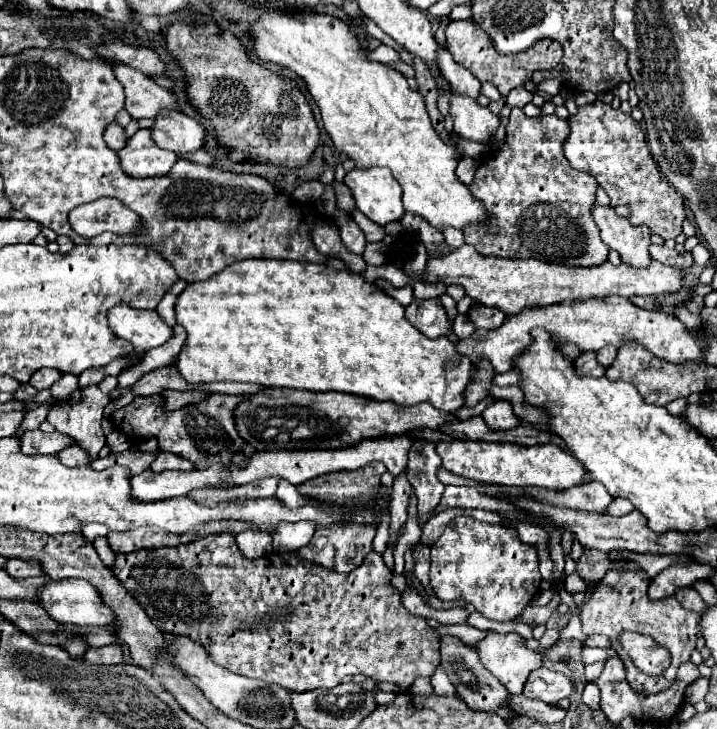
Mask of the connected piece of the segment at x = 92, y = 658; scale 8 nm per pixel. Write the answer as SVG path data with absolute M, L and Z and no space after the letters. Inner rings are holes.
M110 644L102 648L88 648L84 660L94 664L124 664L124 648L122 644Z

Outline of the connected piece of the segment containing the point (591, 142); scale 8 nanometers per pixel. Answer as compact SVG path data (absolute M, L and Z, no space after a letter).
M594 102L578 108L578 114L568 118L570 136L564 144L564 154L578 170L590 172L606 190L612 206L630 206L630 224L644 224L652 234L676 238L682 232L686 218L682 196L666 182L656 162L650 156L646 134L630 114L614 110L610 104Z

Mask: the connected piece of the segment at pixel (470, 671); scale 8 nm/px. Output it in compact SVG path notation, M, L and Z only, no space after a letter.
M456 636L440 638L440 664L442 664L444 672L448 674L450 682L458 688L458 694L462 696L462 700L472 710L496 712L496 708L506 706L506 688L502 688L502 684L492 674L488 674L488 670L480 662L478 654L470 646L466 646L460 638L456 638Z

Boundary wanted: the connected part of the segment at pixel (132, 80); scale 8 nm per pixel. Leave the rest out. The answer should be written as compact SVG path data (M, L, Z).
M114 64L114 76L124 86L124 108L136 120L154 118L162 108L176 108L176 98L146 74L126 64Z

